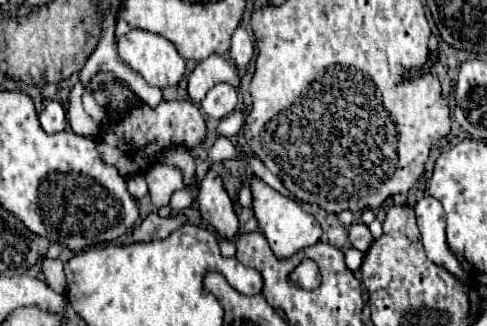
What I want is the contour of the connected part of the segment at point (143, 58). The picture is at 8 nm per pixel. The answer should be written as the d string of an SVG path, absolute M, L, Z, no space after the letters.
M130 30L118 40L118 54L130 68L138 70L150 86L178 86L186 78L186 58L164 36L146 30Z

